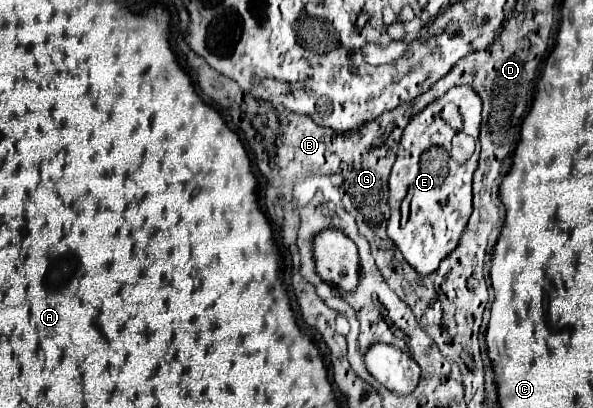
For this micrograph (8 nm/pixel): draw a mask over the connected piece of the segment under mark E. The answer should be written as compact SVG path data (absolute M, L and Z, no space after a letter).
M455 87L437 101L429 103L403 131L397 161L389 177L391 219L387 225L387 235L399 247L405 261L419 273L419 277L439 269L439 263L459 245L459 239L467 227L471 215L471 179L477 169L479 145L465 165L457 165L449 151L451 139L457 131L465 131L477 139L479 125L481 99L471 87Z

